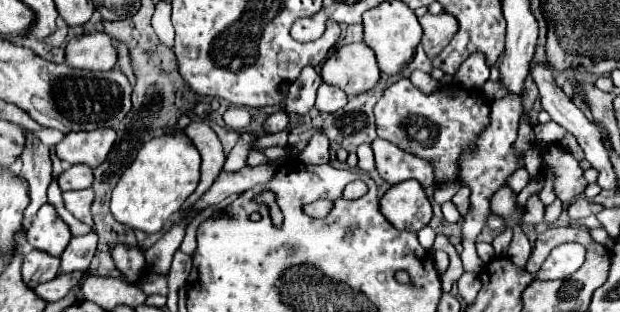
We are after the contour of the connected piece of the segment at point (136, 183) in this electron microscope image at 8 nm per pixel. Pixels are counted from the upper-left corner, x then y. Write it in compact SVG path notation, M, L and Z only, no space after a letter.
M188 115L182 116L176 124L176 130L170 134L162 134L160 138L148 140L132 166L124 170L120 176L120 182L112 190L110 198L110 210L114 218L130 228L138 228L142 232L158 232L162 230L164 222L176 214L182 206L182 202L196 190L200 180L200 154L196 146L190 142L190 138L184 134L184 128L191 119Z

